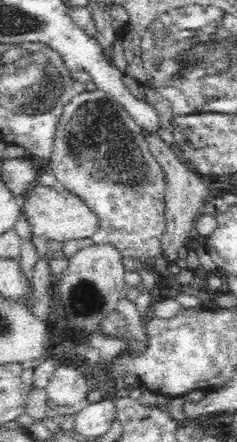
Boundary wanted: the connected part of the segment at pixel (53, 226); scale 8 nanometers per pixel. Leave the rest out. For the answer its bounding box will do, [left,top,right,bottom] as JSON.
[23,185,100,243]

